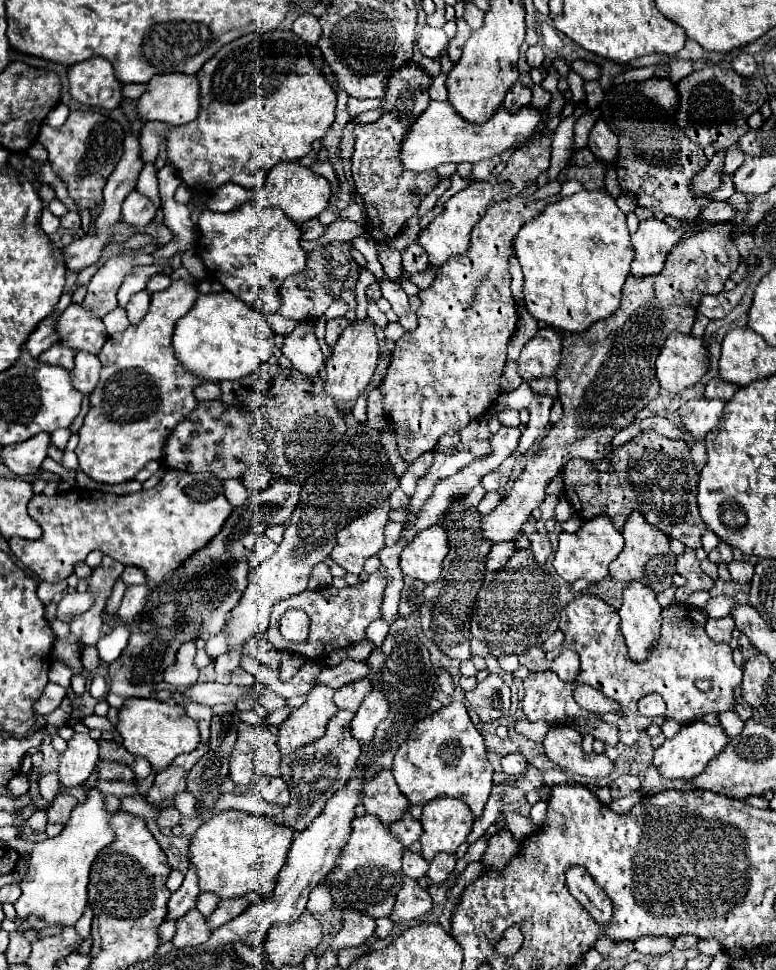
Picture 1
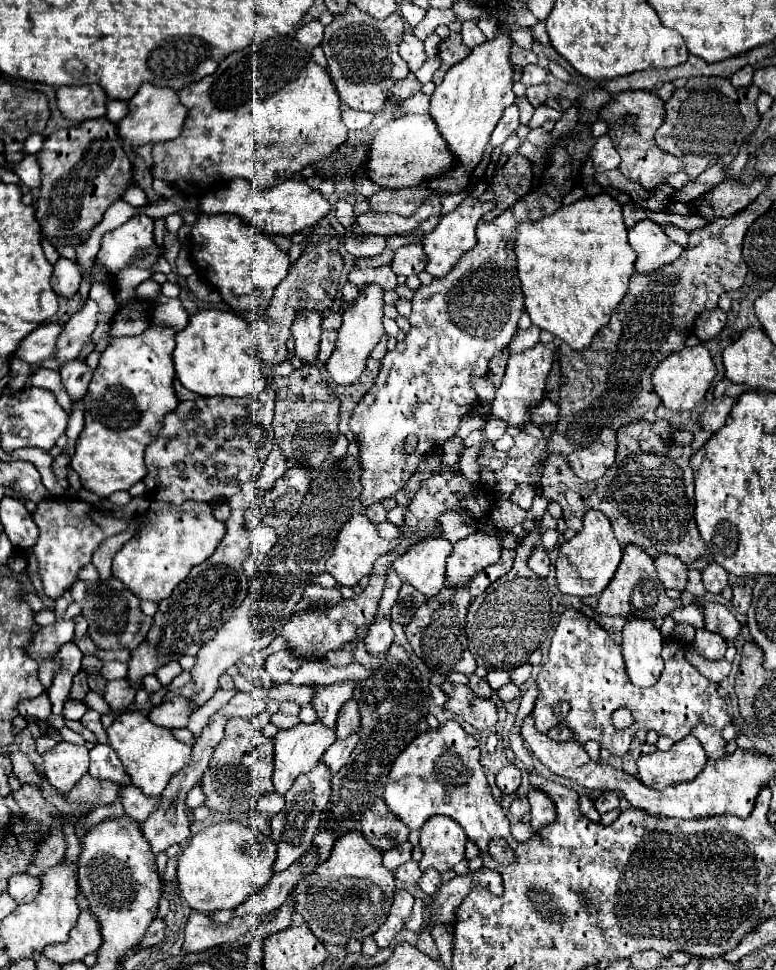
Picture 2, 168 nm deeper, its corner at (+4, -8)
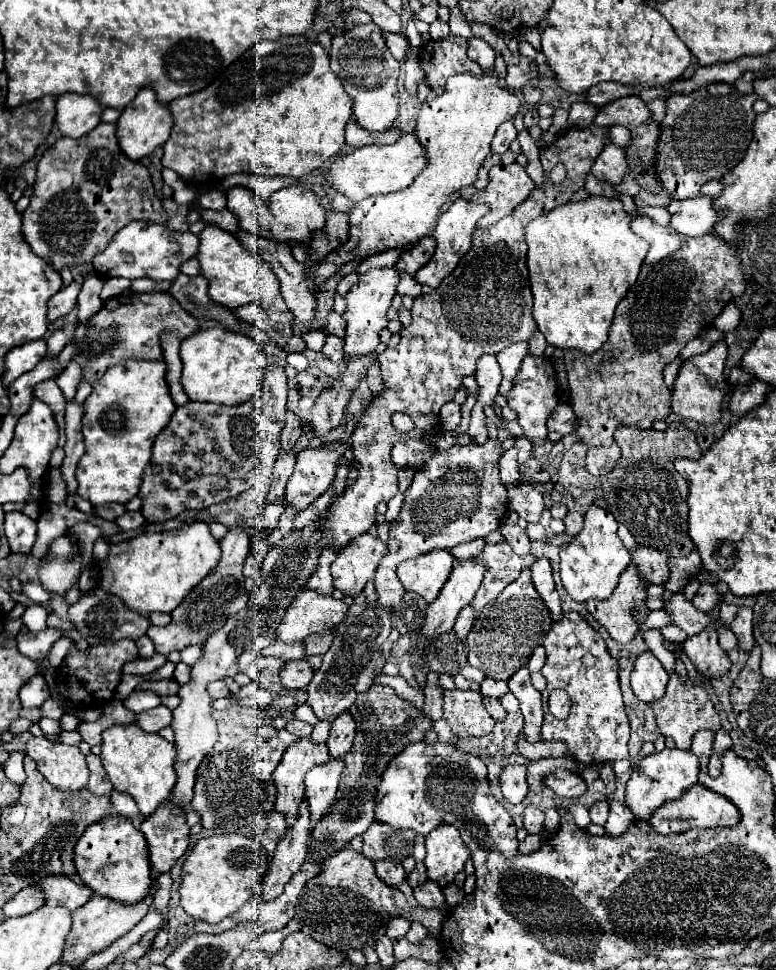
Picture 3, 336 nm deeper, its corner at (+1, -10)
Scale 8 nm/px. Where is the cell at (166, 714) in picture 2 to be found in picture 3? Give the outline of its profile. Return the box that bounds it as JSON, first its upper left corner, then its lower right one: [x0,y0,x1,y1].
[136,706,172,732]

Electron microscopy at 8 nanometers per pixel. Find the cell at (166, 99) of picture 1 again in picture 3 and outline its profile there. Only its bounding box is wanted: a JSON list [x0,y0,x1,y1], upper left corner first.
[118,88,174,160]

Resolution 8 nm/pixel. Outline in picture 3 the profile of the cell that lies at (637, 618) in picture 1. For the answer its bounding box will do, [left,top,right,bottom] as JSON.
[630,650,668,702]

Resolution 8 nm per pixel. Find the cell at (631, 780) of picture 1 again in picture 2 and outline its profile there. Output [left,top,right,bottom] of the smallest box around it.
[595,792,619,814]

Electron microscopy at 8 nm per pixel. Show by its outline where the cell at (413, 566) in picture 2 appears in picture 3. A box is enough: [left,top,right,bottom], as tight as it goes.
[398,550,454,602]

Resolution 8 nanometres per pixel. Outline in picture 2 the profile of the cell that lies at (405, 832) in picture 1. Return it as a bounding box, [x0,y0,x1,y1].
[383,842,413,872]

